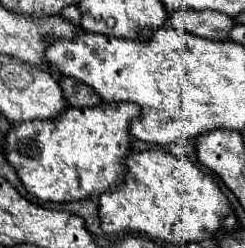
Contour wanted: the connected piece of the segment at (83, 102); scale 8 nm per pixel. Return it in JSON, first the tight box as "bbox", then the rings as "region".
{"bbox":[66,87,100,107],"region":[[[74,87],[72,97],[66,99],[72,107],[96,107],[100,105],[100,97],[90,87]]]}

